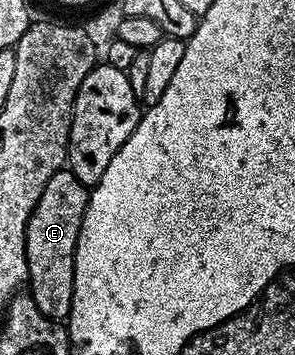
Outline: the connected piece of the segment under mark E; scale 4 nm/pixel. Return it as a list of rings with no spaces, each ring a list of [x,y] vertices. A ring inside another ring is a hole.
[[[64,167],[45,183],[37,207],[27,224],[25,251],[27,252],[27,279],[29,296],[37,303],[41,315],[60,323],[66,322],[73,307],[73,267],[77,251],[77,235],[81,231],[81,219],[85,215],[88,186],[82,185],[71,170]]]

